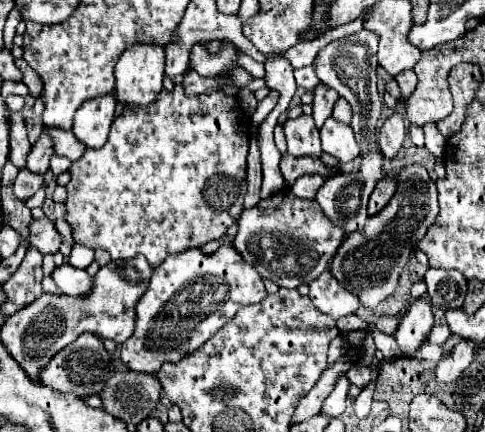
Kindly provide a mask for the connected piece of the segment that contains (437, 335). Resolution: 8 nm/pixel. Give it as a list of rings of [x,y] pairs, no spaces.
[[[438,324],[438,326],[434,326],[428,342],[430,342],[430,344],[444,344],[450,334],[452,334],[452,332],[450,332],[450,328],[448,328],[446,324]]]

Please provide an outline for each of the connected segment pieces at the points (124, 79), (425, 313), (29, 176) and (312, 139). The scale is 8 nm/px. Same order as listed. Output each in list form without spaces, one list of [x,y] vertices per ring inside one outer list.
[[[136,44],[134,48],[128,48],[122,58],[118,60],[114,68],[116,76],[116,88],[114,96],[118,104],[122,106],[150,106],[158,92],[162,90],[162,78],[164,78],[164,50],[160,46],[148,46],[148,44]]]
[[[414,300],[406,314],[400,318],[398,322],[398,330],[396,330],[396,340],[398,346],[402,350],[402,356],[406,358],[414,358],[416,350],[422,346],[422,342],[428,338],[430,330],[434,326],[434,318],[432,318],[432,308],[426,300]]]
[[[20,170],[18,178],[14,182],[14,194],[18,196],[18,200],[26,202],[28,198],[32,198],[40,190],[42,184],[44,184],[44,176],[38,176],[30,170]]]
[[[300,116],[296,120],[286,120],[284,134],[288,142],[288,154],[292,156],[314,156],[322,154],[318,128],[314,126],[312,116]]]

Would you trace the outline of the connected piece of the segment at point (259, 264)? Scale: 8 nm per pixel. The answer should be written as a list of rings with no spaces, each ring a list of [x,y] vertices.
[[[284,188],[282,192],[260,200],[254,208],[244,210],[238,224],[240,230],[234,238],[234,248],[262,274],[264,280],[274,280],[284,288],[298,288],[308,282],[310,272],[312,280],[316,280],[328,268],[334,252],[346,236],[342,228],[326,220],[326,214],[316,200],[296,198],[290,188]]]

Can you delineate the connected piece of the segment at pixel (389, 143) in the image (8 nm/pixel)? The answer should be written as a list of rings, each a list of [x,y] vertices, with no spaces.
[[[394,112],[380,128],[380,150],[384,158],[394,158],[406,138],[406,126],[400,112]]]

